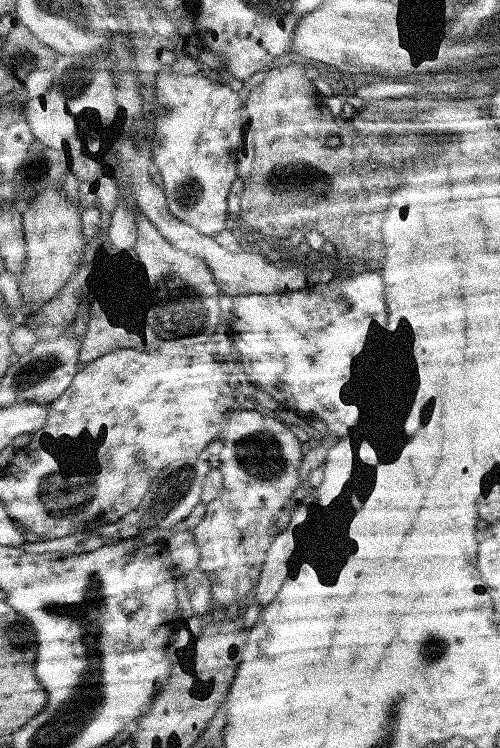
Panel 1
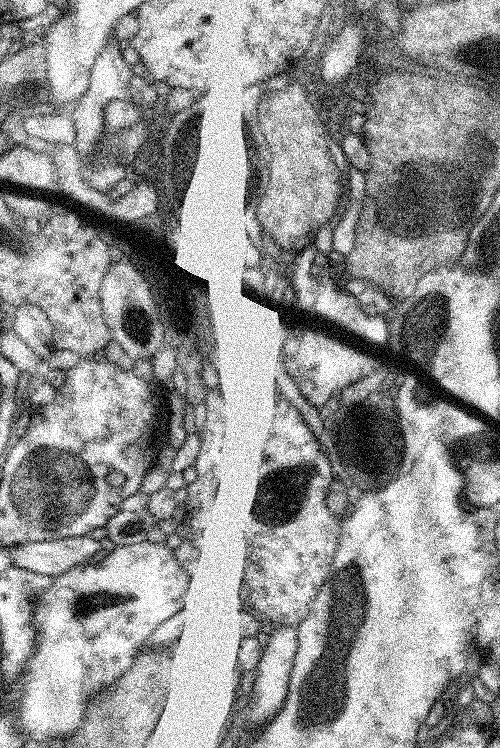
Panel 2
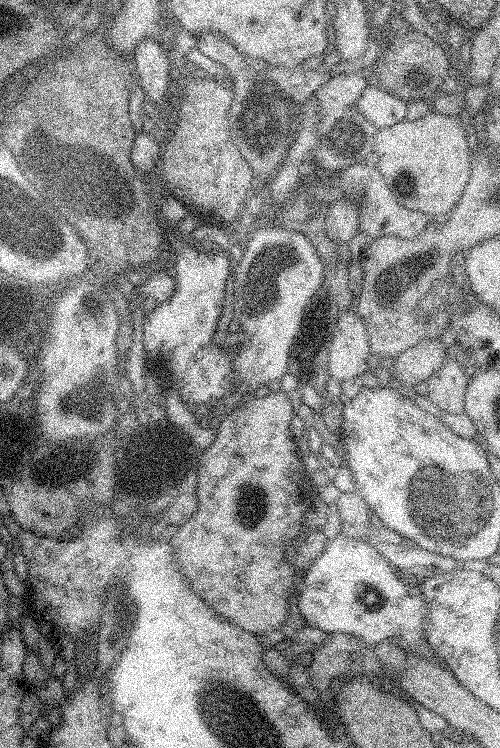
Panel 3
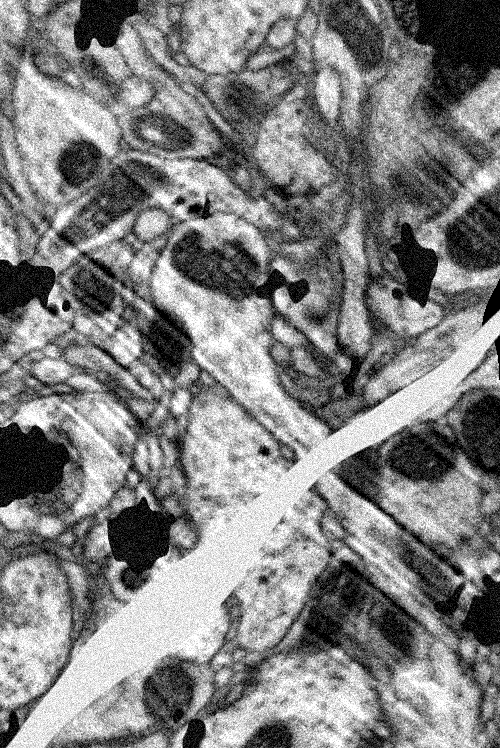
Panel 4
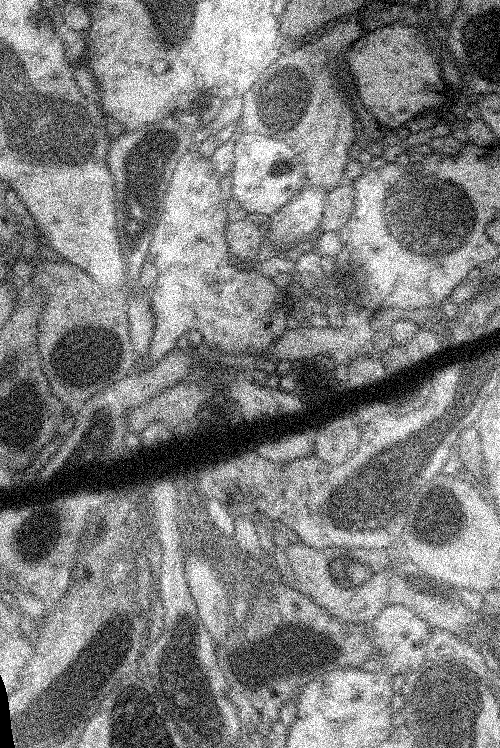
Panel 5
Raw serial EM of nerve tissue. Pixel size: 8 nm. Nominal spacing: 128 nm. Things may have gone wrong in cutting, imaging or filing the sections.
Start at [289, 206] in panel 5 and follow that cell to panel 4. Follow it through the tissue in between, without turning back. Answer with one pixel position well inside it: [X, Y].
[98, 544]

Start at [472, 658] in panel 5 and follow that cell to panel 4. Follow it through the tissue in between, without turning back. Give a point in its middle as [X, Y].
[175, 128]

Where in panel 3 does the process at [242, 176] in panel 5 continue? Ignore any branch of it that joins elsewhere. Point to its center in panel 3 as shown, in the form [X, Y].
[354, 589]

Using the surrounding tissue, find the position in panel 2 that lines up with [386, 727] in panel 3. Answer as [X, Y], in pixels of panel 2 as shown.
[109, 725]

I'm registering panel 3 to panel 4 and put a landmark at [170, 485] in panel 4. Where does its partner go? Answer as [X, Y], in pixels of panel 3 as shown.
[312, 484]

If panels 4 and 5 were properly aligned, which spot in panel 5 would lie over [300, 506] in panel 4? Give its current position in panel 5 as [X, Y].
[191, 298]

